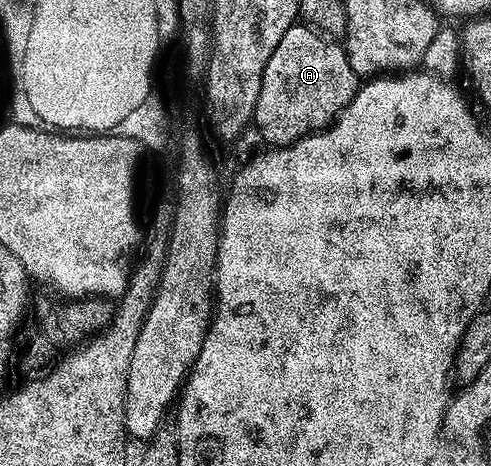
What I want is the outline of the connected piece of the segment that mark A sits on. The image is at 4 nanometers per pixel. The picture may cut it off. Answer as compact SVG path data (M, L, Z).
M298 21L293 24L291 29L287 29L287 33L283 33L283 38L279 40L279 45L275 45L275 53L271 53L271 61L267 61L267 69L263 69L263 85L259 89L259 97L255 105L255 113L253 114L252 126L257 127L257 131L266 139L266 144L273 147L285 147L289 143L299 141L303 137L313 134L315 131L324 131L326 127L332 124L333 120L341 114L341 110L346 107L355 97L359 86L359 77L355 73L355 69L351 69L351 61L347 57L344 46L336 38L321 34L315 27L310 27L304 22Z

